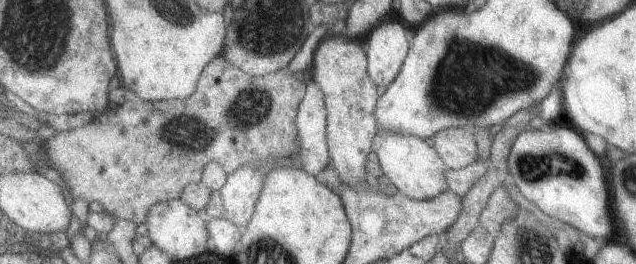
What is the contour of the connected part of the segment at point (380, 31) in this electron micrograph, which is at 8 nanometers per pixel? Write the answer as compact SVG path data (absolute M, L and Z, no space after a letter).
M385 19L363 41L369 57L369 75L379 87L391 87L405 67L411 53L407 27L403 21Z

